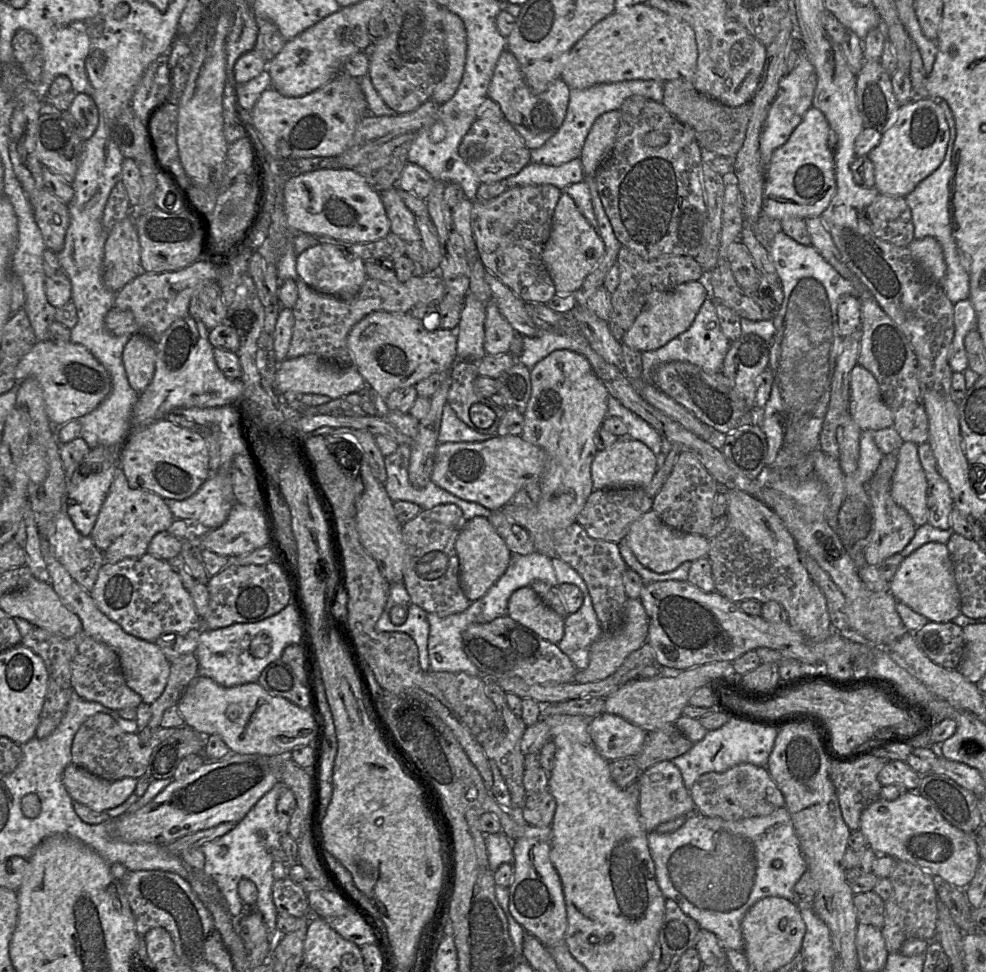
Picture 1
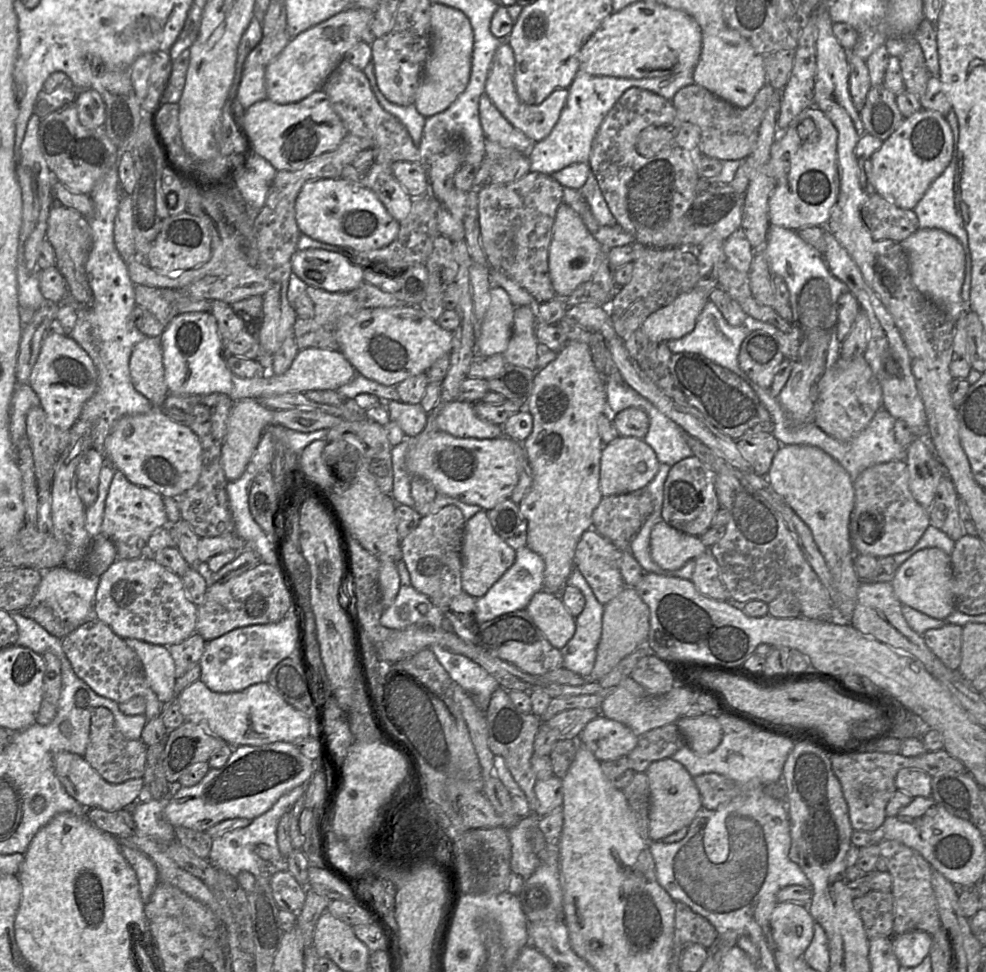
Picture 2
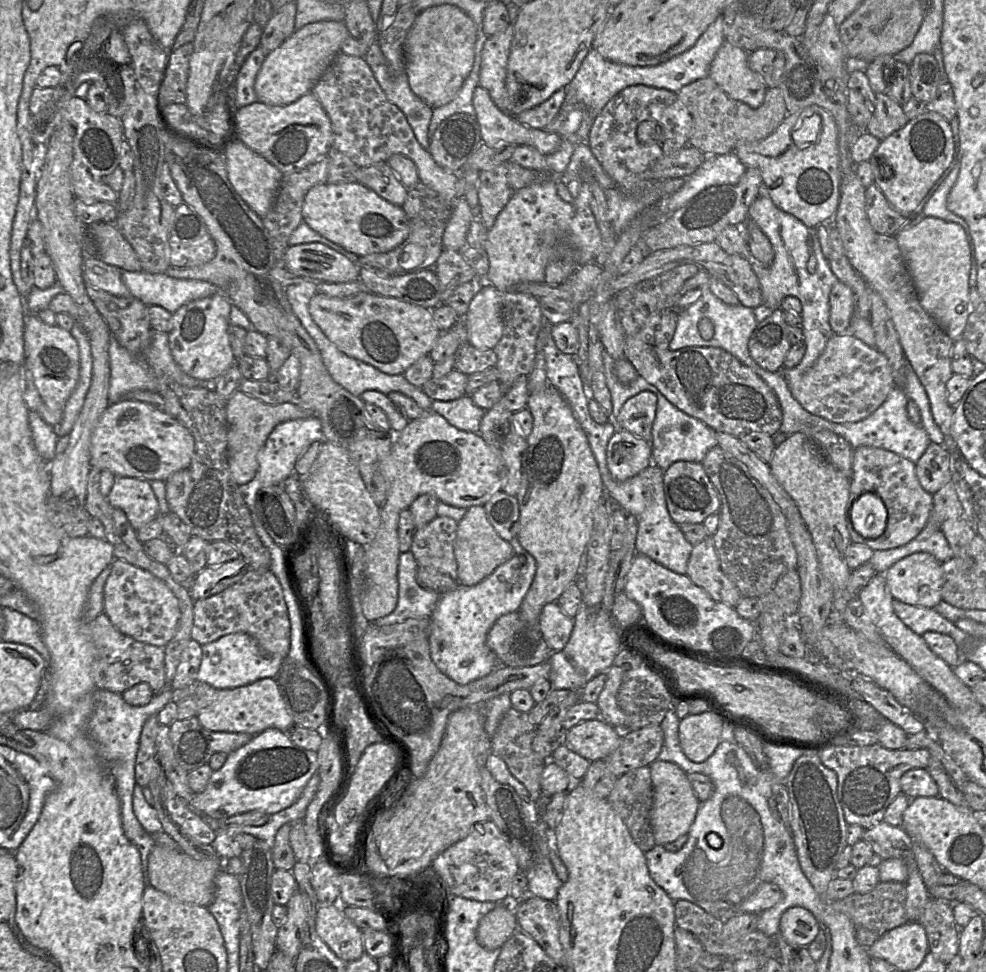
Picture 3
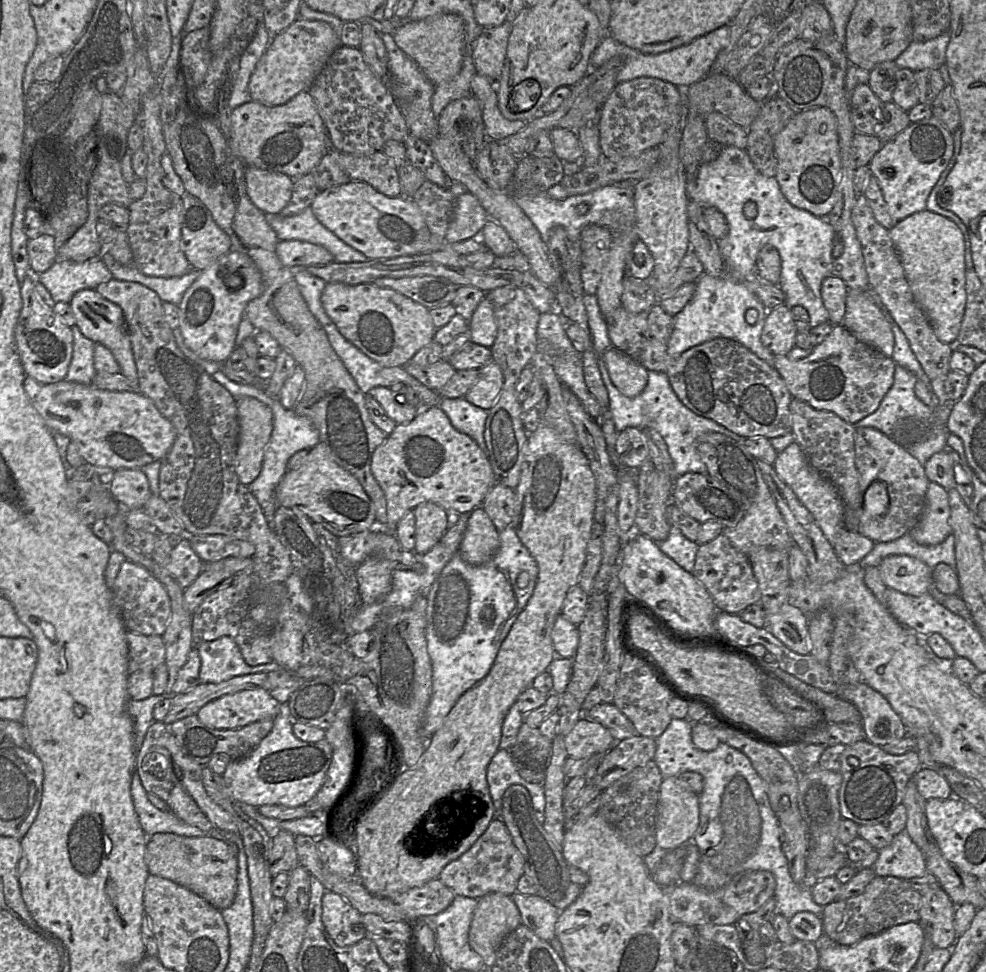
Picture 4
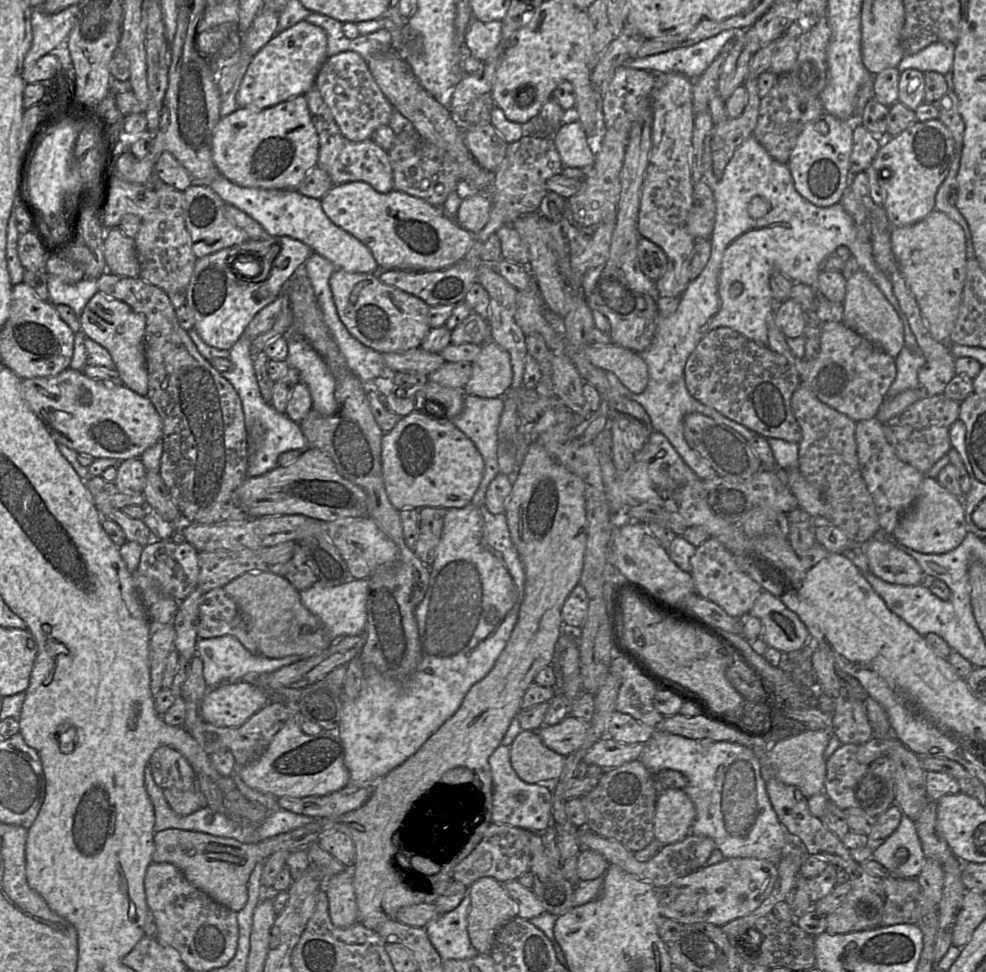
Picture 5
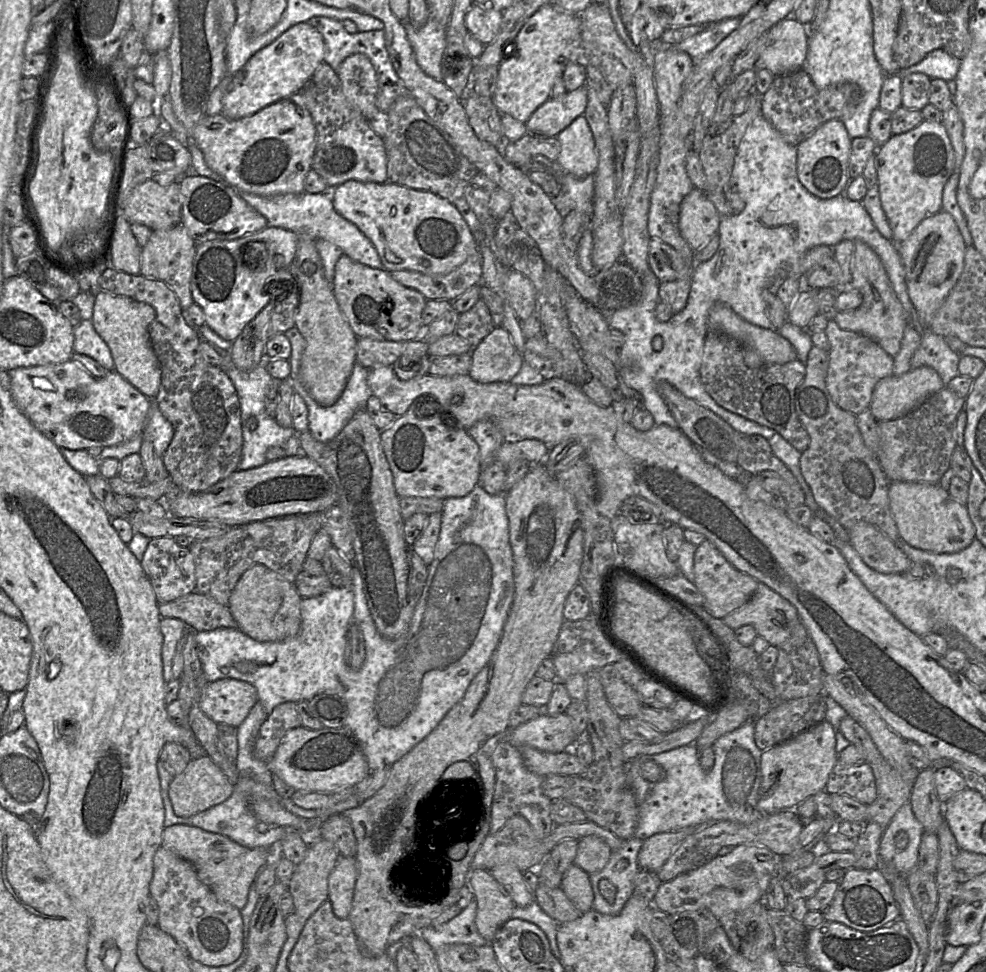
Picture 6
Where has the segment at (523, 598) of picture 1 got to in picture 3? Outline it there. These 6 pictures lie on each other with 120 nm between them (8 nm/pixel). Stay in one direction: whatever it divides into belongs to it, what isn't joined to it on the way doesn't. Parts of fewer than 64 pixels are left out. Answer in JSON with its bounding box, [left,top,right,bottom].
[539,602,574,652]

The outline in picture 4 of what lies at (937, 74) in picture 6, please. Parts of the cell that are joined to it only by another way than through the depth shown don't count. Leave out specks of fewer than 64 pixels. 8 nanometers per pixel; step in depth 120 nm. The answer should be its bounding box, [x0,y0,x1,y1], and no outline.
[895,31,950,72]

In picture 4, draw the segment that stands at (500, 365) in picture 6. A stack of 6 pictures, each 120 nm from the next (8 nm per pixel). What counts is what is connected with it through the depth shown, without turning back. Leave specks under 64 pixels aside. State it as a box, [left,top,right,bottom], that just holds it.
[465,360,504,410]

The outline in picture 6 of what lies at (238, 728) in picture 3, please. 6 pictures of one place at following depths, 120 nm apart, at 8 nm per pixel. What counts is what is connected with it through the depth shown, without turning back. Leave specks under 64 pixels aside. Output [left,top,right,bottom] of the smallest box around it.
[200,679,258,728]

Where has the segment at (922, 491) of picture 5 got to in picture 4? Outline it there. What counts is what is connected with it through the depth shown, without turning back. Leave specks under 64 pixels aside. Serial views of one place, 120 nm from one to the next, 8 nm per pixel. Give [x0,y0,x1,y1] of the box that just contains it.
[908,482,952,545]

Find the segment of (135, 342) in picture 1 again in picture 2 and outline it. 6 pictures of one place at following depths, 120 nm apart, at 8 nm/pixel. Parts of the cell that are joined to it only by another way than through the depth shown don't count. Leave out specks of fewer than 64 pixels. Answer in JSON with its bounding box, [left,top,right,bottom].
[129,337,168,407]

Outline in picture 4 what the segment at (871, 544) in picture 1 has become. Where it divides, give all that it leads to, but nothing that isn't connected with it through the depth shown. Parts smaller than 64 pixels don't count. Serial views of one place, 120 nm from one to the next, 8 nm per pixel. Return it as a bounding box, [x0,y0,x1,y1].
[855,427,929,542]

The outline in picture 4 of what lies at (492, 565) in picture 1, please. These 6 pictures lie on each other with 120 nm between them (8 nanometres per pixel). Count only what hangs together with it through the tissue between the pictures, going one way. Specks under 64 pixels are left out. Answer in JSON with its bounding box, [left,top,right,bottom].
[458,507,500,565]

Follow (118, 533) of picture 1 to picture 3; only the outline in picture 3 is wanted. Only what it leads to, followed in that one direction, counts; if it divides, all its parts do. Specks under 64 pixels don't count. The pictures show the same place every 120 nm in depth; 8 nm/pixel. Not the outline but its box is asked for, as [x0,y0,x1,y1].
[107,476,160,531]

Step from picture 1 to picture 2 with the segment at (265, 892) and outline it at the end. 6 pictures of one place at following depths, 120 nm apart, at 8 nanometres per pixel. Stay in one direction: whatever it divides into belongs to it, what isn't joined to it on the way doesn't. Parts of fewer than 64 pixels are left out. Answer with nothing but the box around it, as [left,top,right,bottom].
[208,785,306,878]

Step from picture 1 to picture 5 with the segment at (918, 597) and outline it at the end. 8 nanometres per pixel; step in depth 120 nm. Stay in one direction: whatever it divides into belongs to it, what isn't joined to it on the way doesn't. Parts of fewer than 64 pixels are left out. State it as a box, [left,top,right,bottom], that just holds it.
[864,538,925,586]

